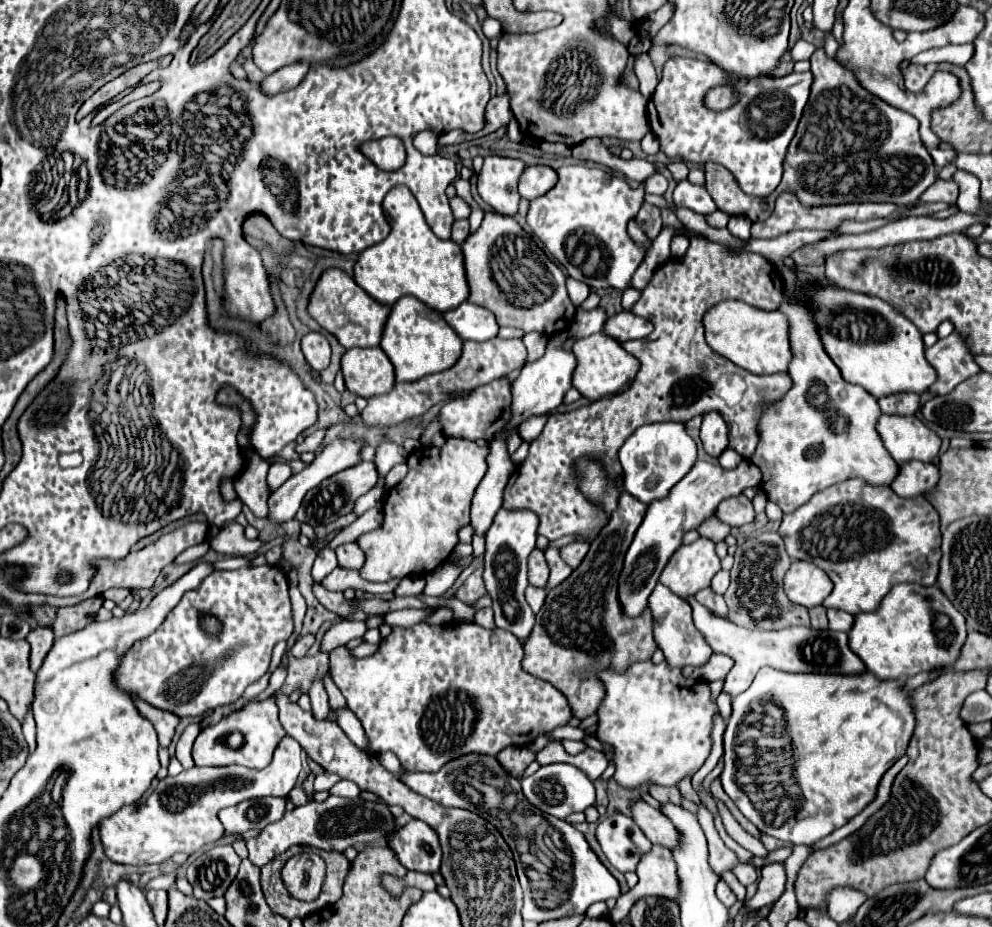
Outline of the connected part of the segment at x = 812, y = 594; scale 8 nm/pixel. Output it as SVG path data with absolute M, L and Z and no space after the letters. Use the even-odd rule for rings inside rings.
M793 562L785 574L785 594L793 604L813 608L831 594L831 580L811 562Z

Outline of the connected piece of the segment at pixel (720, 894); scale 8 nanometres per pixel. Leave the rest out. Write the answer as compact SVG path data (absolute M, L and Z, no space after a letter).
M719 880L717 882L717 898L727 906L727 908L731 908L737 900L735 900L735 894L727 888L727 884L725 884L725 880Z

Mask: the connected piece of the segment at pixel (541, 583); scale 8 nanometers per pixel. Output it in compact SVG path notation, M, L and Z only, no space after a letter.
M533 550L529 556L529 582L537 588L547 588L549 578L549 564L541 550Z

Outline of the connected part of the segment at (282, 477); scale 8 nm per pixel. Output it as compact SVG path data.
M271 464L269 476L267 476L267 486L271 486L269 492L275 492L279 484L283 484L289 476L291 476L291 468L287 464Z

